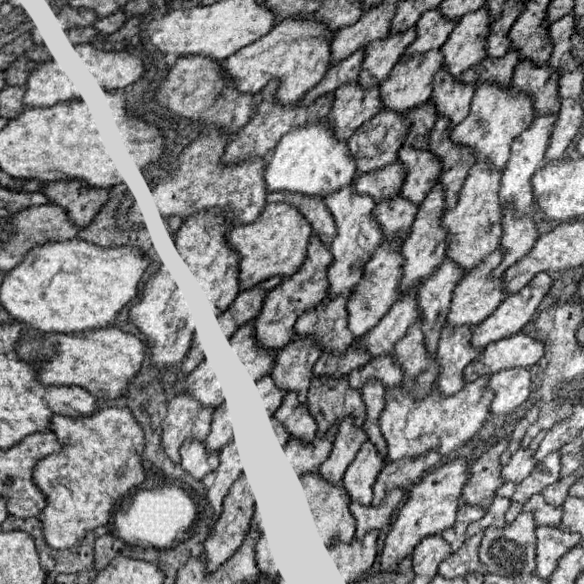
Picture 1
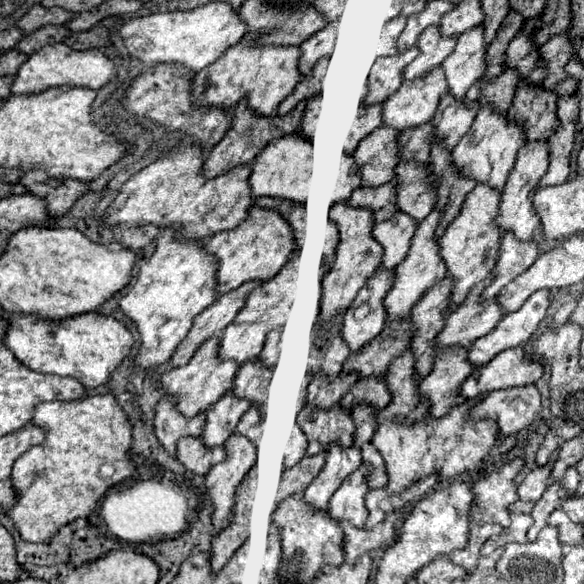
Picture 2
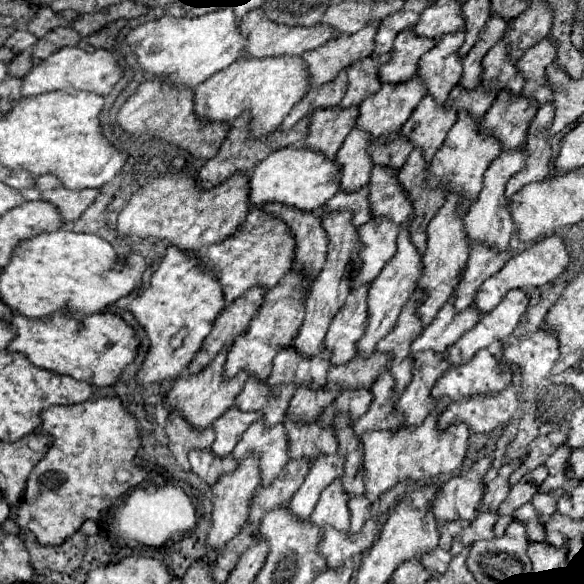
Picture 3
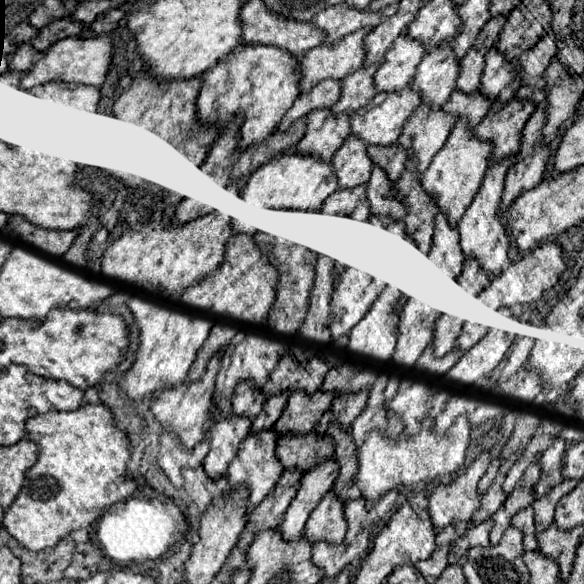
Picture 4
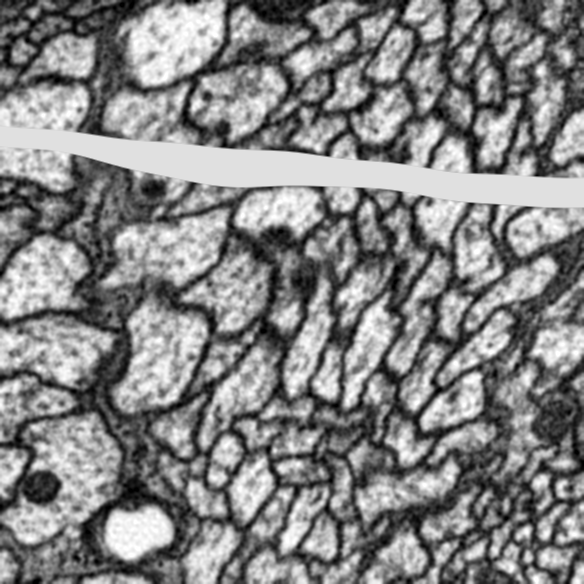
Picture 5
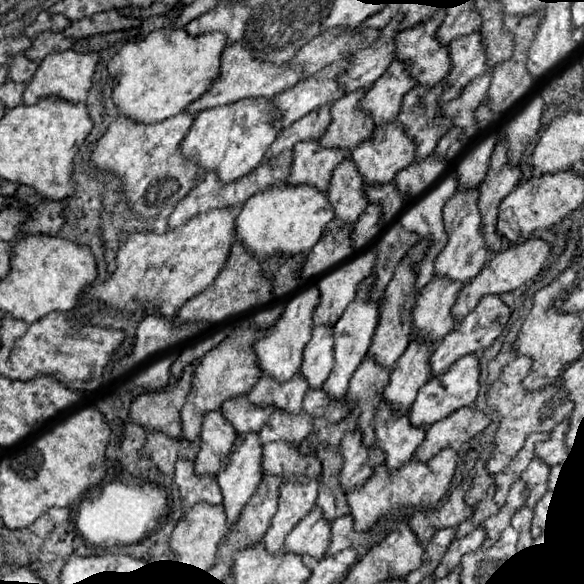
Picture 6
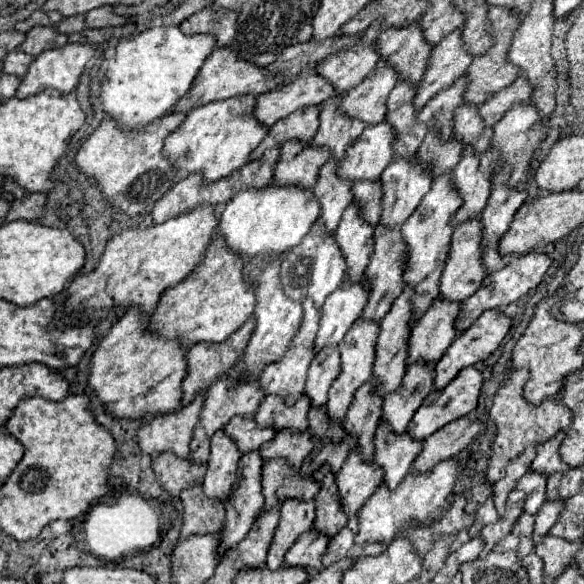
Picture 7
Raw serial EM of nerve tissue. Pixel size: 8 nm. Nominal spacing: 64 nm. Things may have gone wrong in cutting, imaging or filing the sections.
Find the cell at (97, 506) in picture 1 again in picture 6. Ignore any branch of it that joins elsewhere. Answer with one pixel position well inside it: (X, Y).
(61, 436)

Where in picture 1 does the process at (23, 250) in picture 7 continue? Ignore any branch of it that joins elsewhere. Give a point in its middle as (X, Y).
(63, 287)

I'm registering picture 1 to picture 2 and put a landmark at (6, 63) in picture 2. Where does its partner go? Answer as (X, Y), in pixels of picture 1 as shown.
(13, 72)

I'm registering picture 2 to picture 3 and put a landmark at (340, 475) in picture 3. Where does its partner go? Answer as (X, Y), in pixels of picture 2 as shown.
(353, 478)

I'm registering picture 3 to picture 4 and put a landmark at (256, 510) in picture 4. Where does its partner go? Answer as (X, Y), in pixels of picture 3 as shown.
(260, 500)

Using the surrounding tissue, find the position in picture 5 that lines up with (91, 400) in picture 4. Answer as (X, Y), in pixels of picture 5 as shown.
(93, 407)

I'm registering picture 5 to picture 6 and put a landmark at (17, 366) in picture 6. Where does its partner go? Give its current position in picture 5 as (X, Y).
(4, 366)

